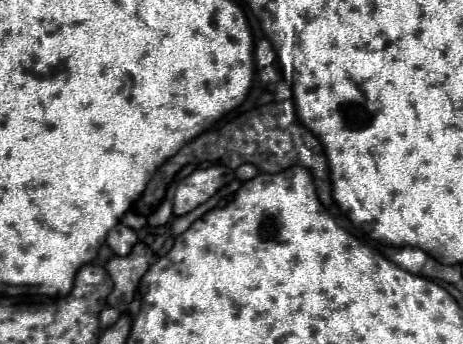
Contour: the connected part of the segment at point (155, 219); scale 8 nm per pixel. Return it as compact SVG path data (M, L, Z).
M163 200L163 202L159 204L159 208L149 216L149 224L151 224L151 226L163 226L163 224L169 222L171 214L173 214L173 210L171 210L171 200Z

